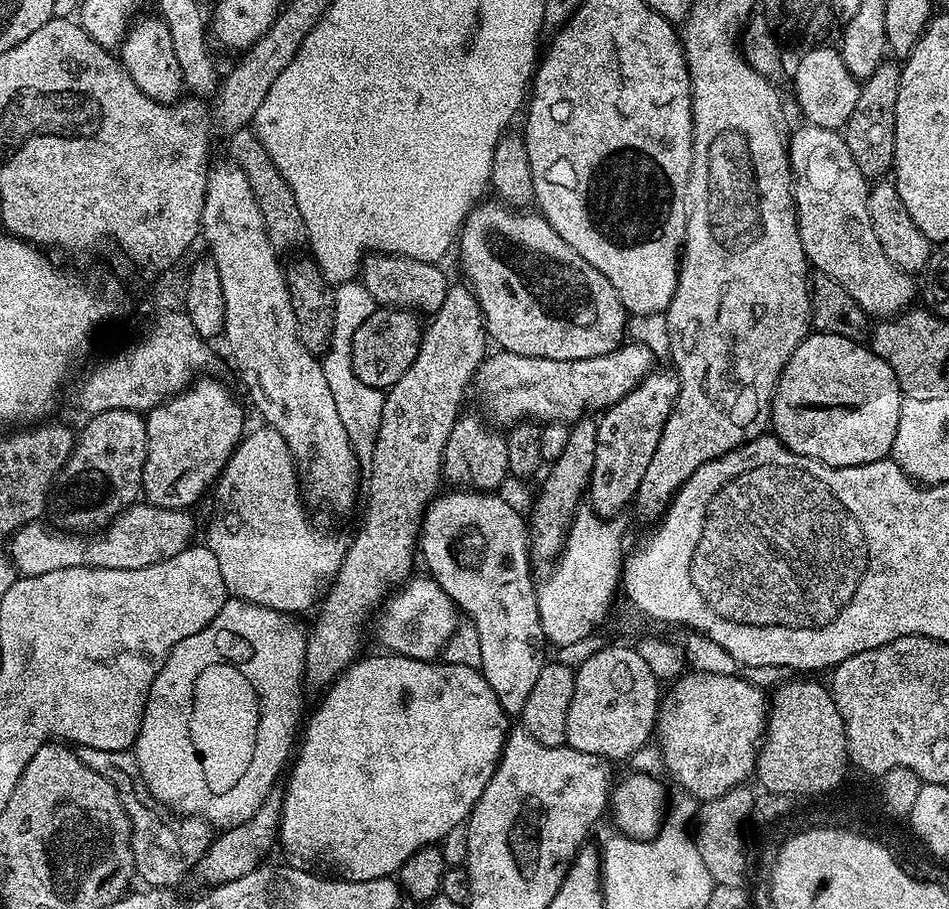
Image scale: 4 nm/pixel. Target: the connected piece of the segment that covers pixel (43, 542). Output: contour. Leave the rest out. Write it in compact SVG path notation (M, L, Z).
M137 502L92 535L73 534L56 526L47 528L44 522L33 522L12 533L7 555L20 576L50 574L50 570L67 568L142 570L146 566L154 566L154 562L182 554L182 550L193 543L196 520L192 514L183 508L159 508L147 502Z

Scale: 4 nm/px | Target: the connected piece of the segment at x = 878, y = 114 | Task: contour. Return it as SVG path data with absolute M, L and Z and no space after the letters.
M885 62L870 74L860 85L858 106L854 106L854 114L850 114L842 135L854 162L858 162L858 170L869 178L884 178L893 171L894 130L896 129L896 103L898 102L898 86L900 85L899 63Z

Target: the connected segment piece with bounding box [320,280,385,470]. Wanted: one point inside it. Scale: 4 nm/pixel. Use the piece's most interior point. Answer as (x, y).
(359, 407)

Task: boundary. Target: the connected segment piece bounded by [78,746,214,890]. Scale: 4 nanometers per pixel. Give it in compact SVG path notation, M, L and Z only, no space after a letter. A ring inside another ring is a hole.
M94 746L80 748L78 755L94 774L102 774L110 786L120 795L122 806L132 823L132 853L134 854L134 872L137 877L141 876L145 880L148 888L162 888L165 890L175 889L176 883L191 870L192 867L199 865L208 853L208 847L212 845L214 839L213 825L206 820L201 820L199 816L183 816L172 811L171 808L161 804L150 794L146 782L140 773L140 767L135 755L131 751L119 752L118 750L94 750Z

